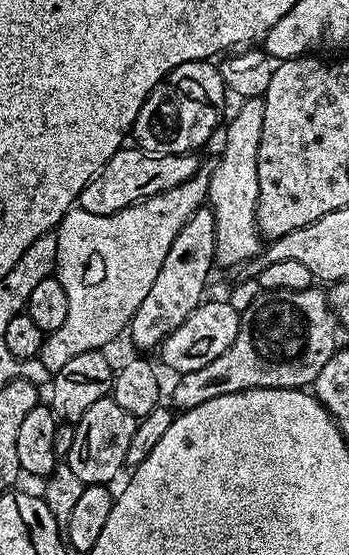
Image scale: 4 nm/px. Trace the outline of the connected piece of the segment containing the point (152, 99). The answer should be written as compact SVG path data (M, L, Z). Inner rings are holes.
M185 61L177 65L170 74L159 81L155 89L147 96L140 107L138 117L134 121L132 137L135 137L137 148L145 153L194 153L214 133L218 120L222 117L222 108L226 105L228 90L221 79L221 71L217 64L205 61Z

